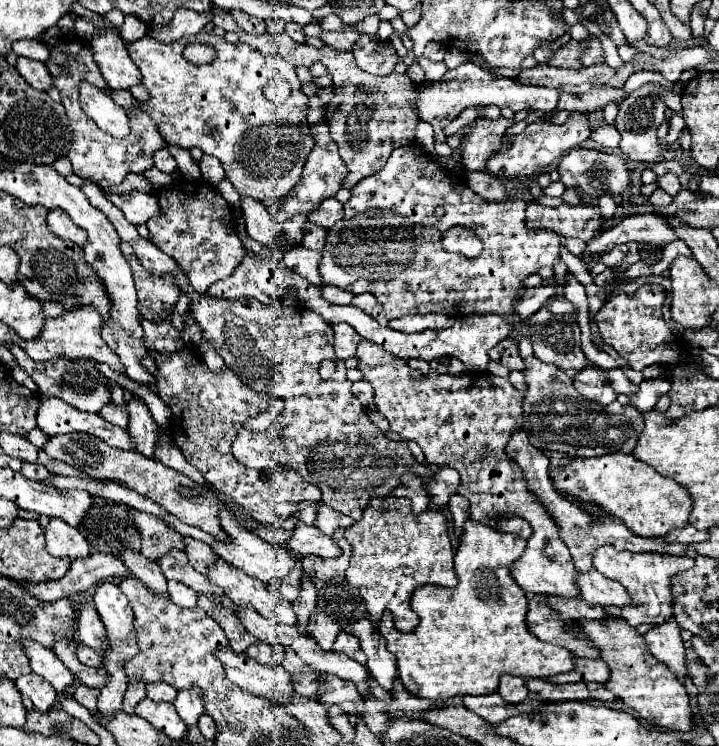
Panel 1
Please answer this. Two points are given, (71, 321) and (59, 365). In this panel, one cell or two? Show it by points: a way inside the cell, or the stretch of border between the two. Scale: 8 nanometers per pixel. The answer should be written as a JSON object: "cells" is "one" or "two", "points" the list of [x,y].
{"cells":"two","points":[[9,342],[20,346],[30,358],[38,362],[51,360],[54,356],[67,356],[70,358],[84,357],[95,360],[97,363]]}

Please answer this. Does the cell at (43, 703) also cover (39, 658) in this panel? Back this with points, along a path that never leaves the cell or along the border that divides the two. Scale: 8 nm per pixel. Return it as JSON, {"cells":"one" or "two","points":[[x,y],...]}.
{"cells":"two","points":[[32,673],[38,674],[39,677],[45,678],[54,687],[54,690],[56,690],[57,693]]}

